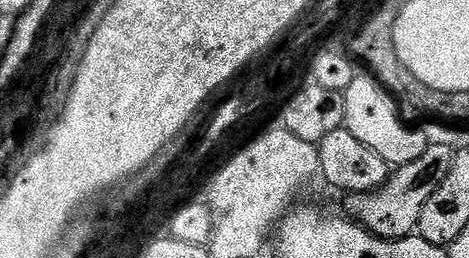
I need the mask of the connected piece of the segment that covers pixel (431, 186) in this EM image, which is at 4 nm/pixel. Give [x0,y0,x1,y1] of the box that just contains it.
[347,142,453,239]

